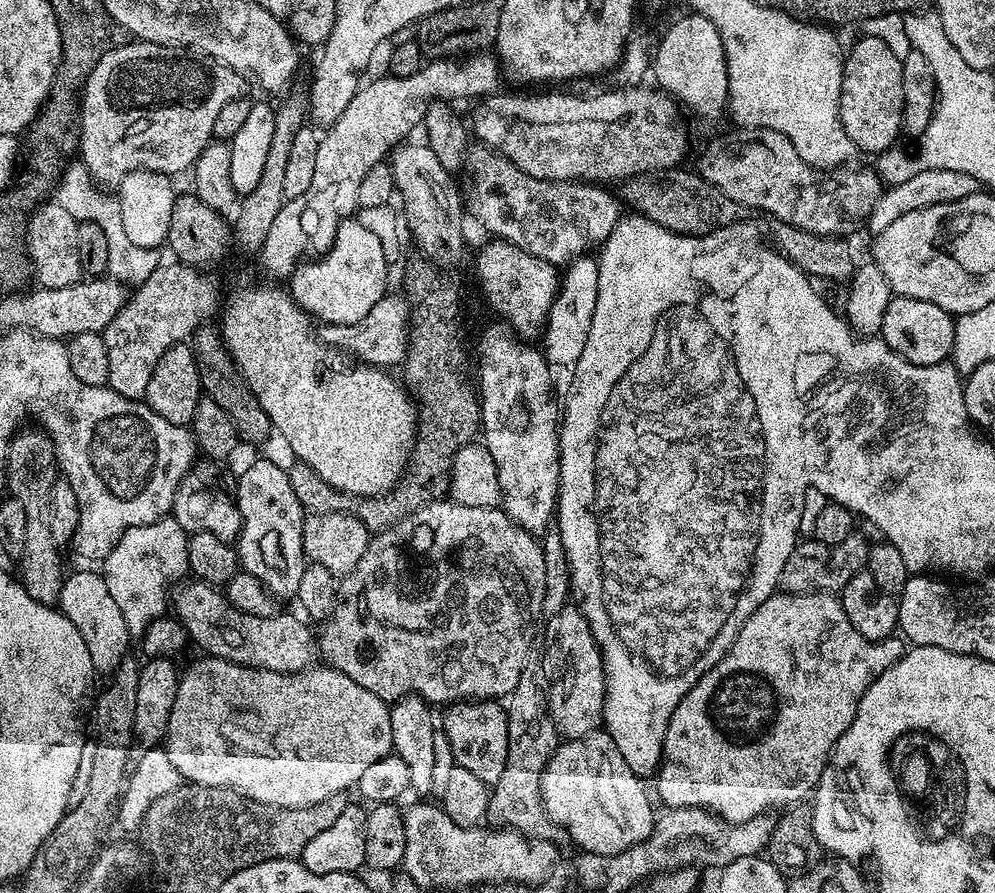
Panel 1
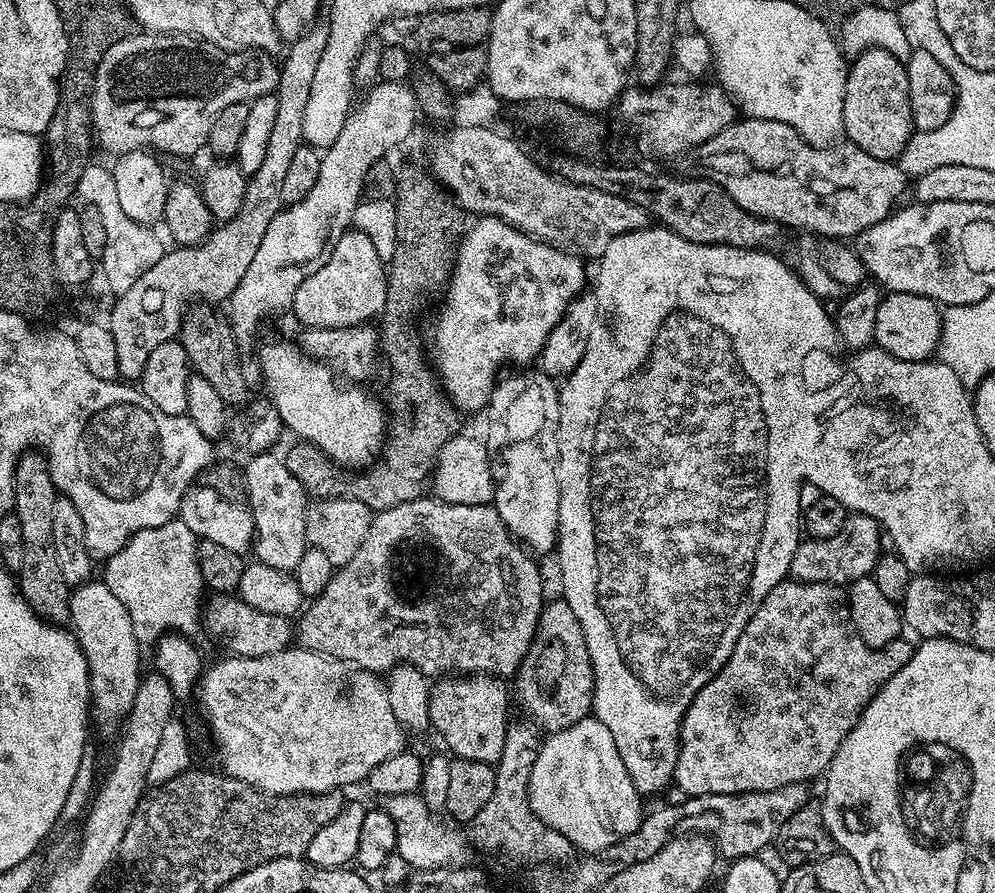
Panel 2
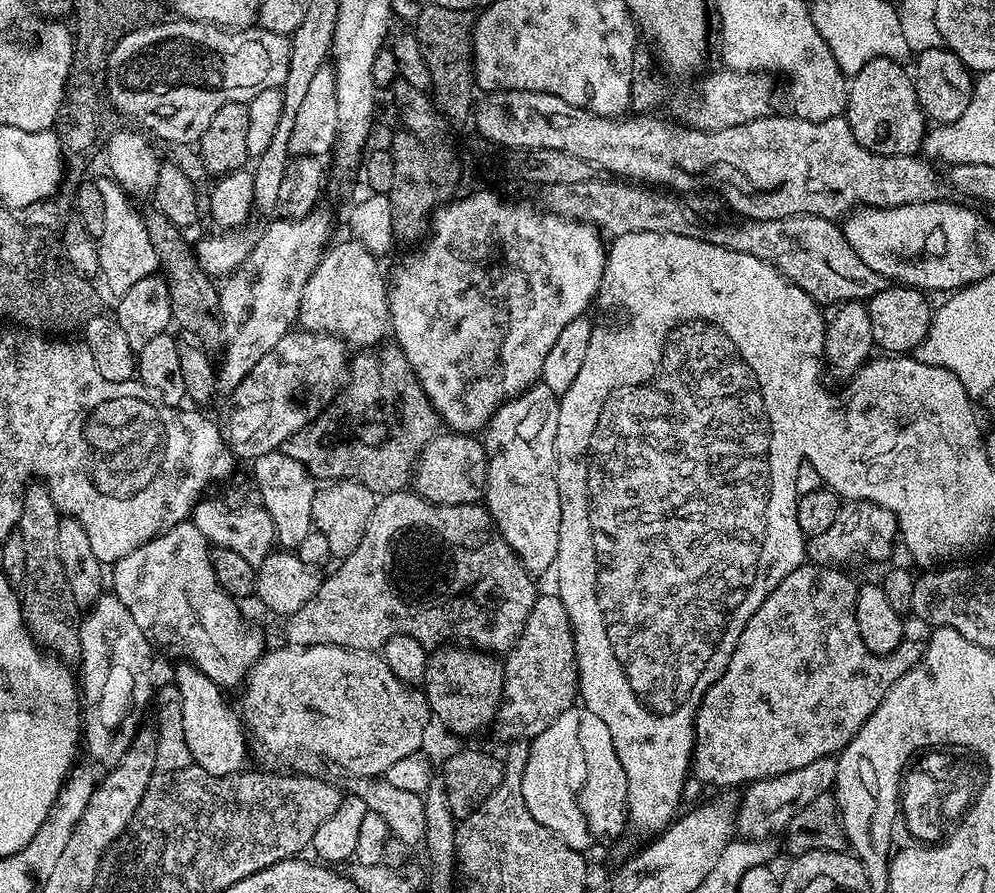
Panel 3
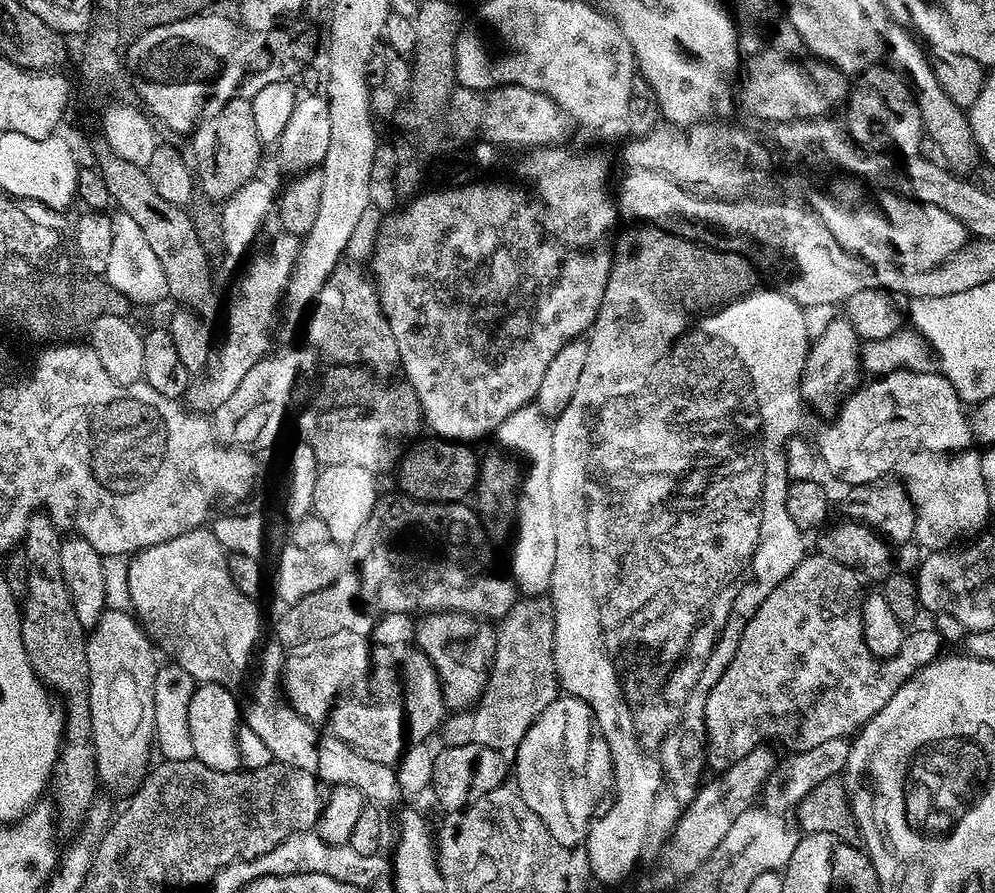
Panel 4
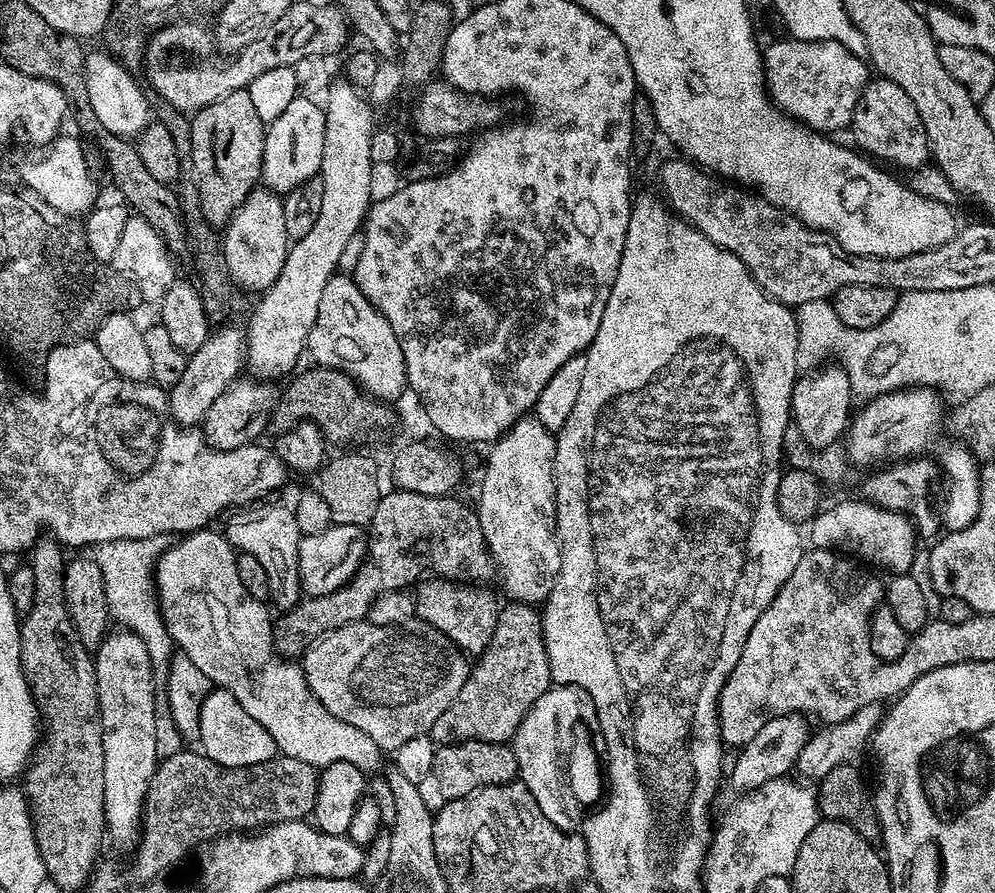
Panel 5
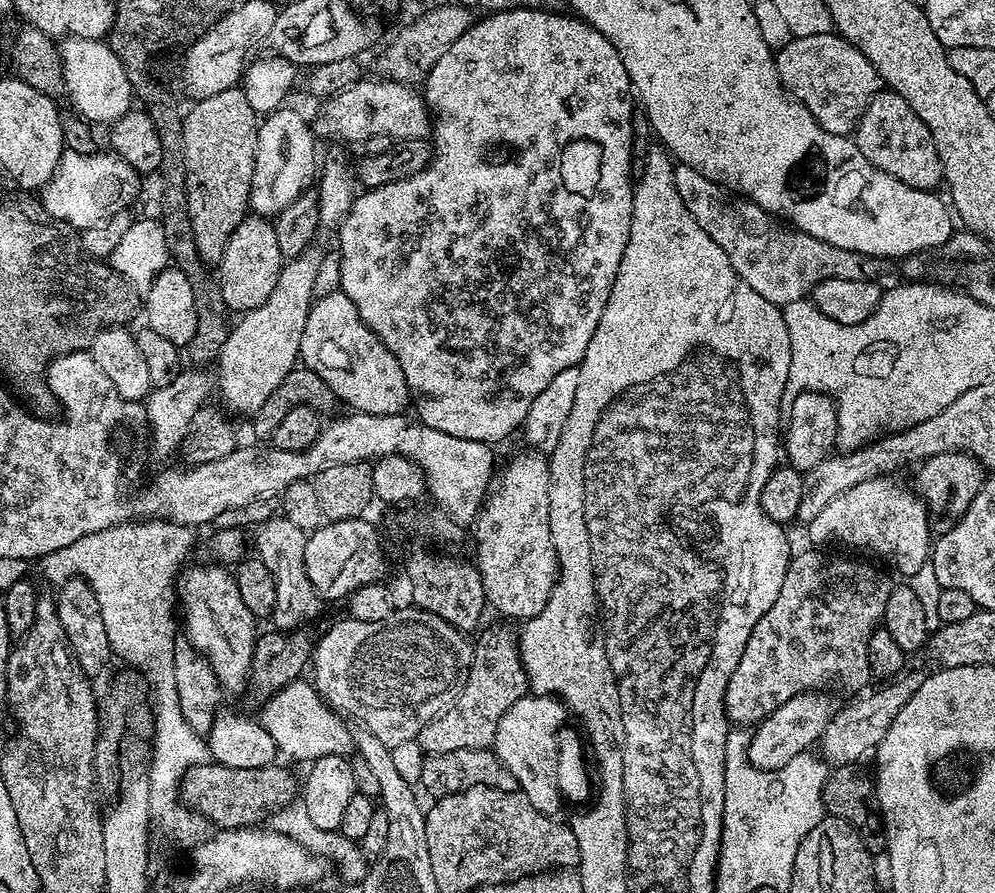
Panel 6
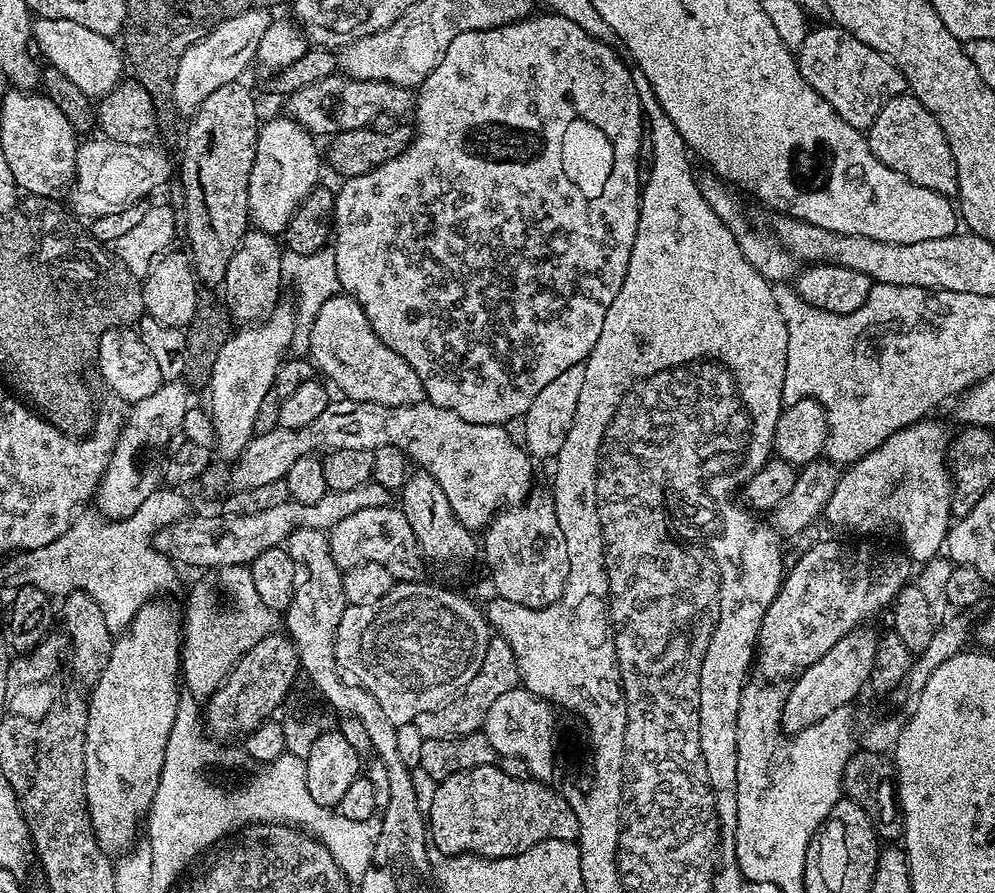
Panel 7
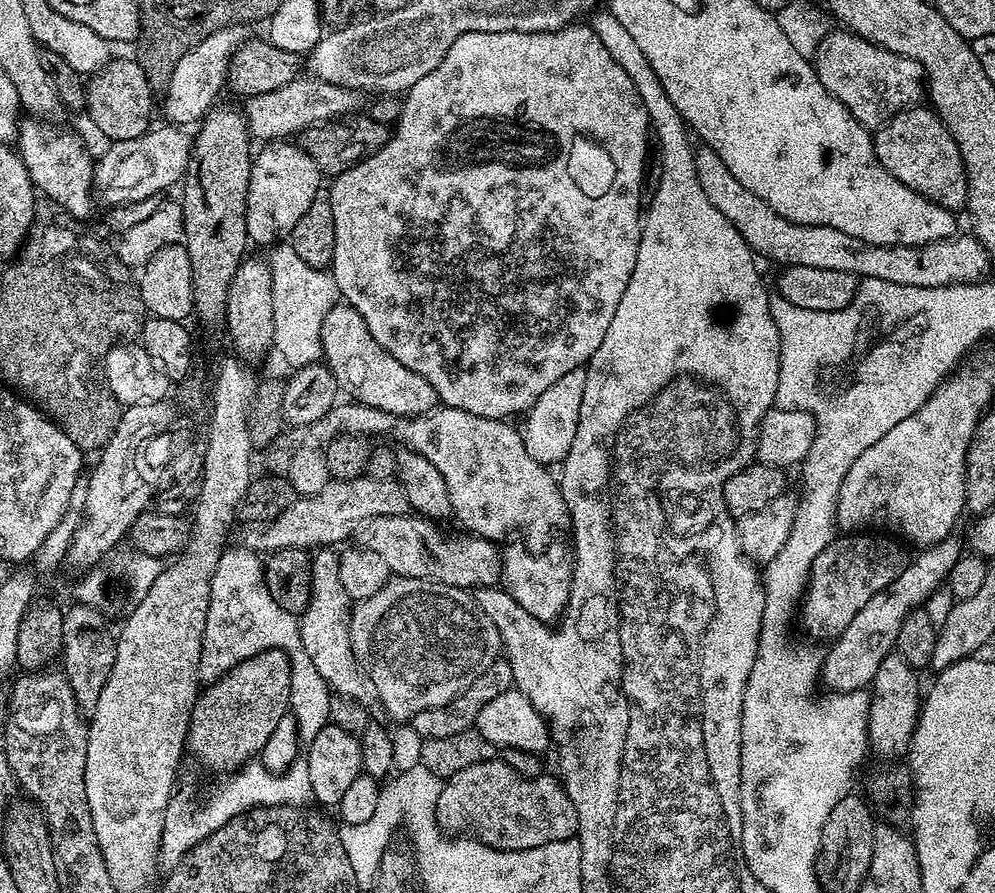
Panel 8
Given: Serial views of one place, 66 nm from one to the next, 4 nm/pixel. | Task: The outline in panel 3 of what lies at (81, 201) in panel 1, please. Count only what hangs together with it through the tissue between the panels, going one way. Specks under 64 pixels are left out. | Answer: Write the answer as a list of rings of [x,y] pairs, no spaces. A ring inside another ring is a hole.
[[[115,182],[100,184],[103,201],[106,204],[105,230],[98,237],[98,257],[102,258],[102,274],[109,293],[123,294],[130,290],[142,278],[153,275],[157,271],[157,258],[154,246],[144,225],[145,219],[131,204],[129,193]]]

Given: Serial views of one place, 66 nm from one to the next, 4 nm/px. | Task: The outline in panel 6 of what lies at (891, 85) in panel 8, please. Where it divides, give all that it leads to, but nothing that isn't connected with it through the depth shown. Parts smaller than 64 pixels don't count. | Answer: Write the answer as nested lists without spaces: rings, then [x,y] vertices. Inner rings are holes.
[[[828,31],[820,34],[810,34],[809,37],[797,36],[788,45],[775,53],[776,74],[781,84],[790,93],[793,101],[799,102],[806,109],[809,117],[815,120],[819,127],[830,130],[832,136],[851,137],[856,127],[860,125],[868,103],[881,91],[882,81],[878,70],[868,61],[866,54],[858,50],[849,40]]]

